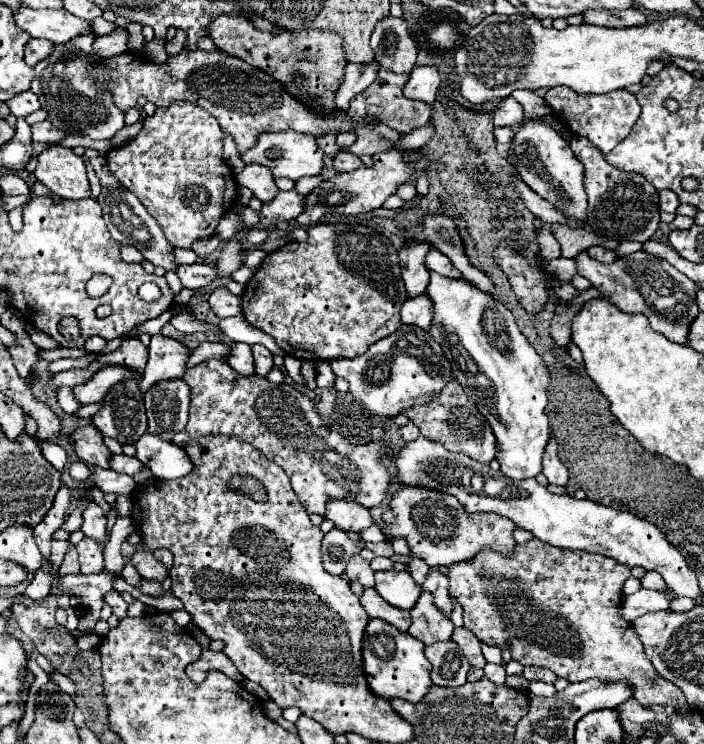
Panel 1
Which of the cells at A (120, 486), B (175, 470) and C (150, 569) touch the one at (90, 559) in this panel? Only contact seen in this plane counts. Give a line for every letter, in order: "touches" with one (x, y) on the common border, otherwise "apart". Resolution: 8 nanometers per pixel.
A: apart
B: apart
C: apart

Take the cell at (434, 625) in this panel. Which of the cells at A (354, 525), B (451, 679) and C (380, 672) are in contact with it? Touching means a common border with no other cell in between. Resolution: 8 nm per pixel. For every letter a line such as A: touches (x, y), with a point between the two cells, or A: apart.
A: apart
B: touches (438, 640)
C: touches (416, 638)

